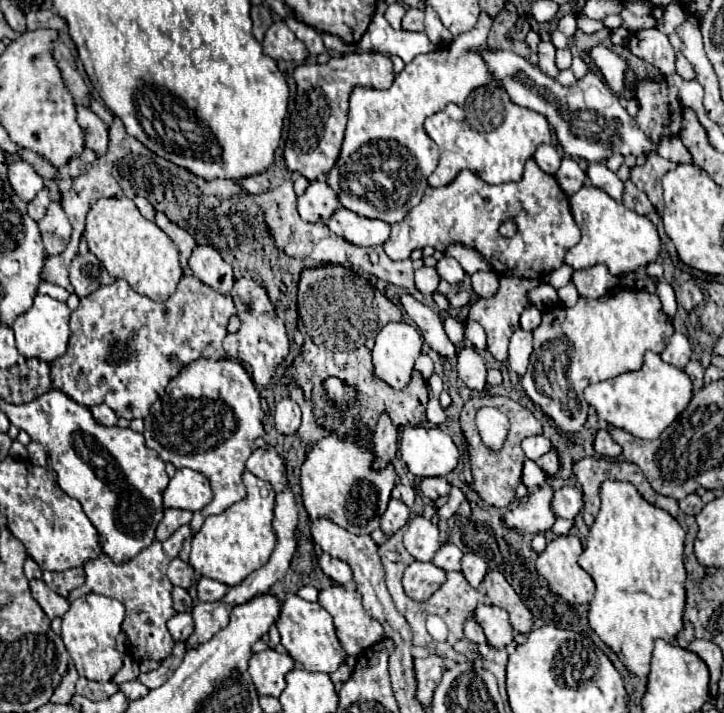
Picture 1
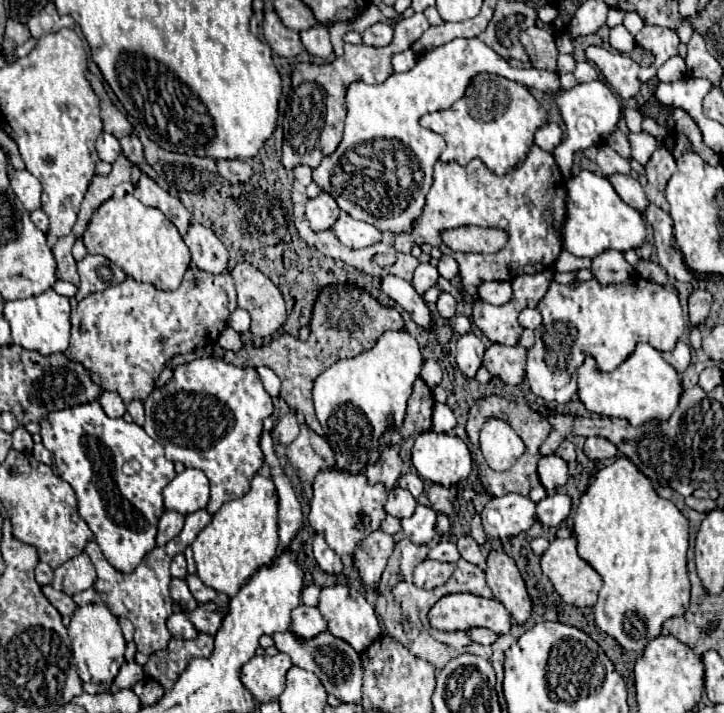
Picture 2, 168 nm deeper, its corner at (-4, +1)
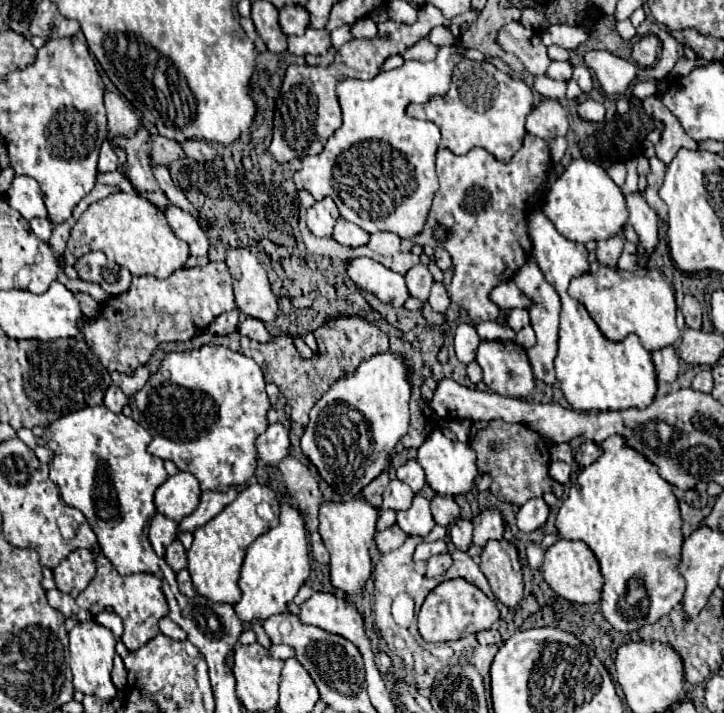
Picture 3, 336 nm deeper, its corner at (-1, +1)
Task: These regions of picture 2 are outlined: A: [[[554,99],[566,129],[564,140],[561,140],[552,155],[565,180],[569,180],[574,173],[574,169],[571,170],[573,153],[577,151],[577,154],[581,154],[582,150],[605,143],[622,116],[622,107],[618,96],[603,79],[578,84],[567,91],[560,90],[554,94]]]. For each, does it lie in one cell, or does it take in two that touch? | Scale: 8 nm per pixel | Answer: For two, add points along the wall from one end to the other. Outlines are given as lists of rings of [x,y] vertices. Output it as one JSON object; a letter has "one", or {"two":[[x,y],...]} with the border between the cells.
{"A":"one"}

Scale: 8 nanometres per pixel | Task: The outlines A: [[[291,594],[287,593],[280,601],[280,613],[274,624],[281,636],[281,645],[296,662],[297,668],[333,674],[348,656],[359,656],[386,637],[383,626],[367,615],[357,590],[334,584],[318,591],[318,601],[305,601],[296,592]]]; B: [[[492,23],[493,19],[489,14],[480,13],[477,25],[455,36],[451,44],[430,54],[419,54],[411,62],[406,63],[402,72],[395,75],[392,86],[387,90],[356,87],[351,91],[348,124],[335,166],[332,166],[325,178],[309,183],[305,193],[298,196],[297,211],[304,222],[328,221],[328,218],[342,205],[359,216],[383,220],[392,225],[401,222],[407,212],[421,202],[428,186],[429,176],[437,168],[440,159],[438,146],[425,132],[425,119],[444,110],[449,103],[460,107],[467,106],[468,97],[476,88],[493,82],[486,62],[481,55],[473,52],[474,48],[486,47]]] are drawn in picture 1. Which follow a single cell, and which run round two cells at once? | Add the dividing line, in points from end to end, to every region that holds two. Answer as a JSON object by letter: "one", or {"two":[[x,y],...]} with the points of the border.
{"A":{"two":[[318,600],[318,603],[331,616],[336,637],[348,655]]},"B":{"two":[[325,178],[326,183],[335,192],[341,204]]}}

